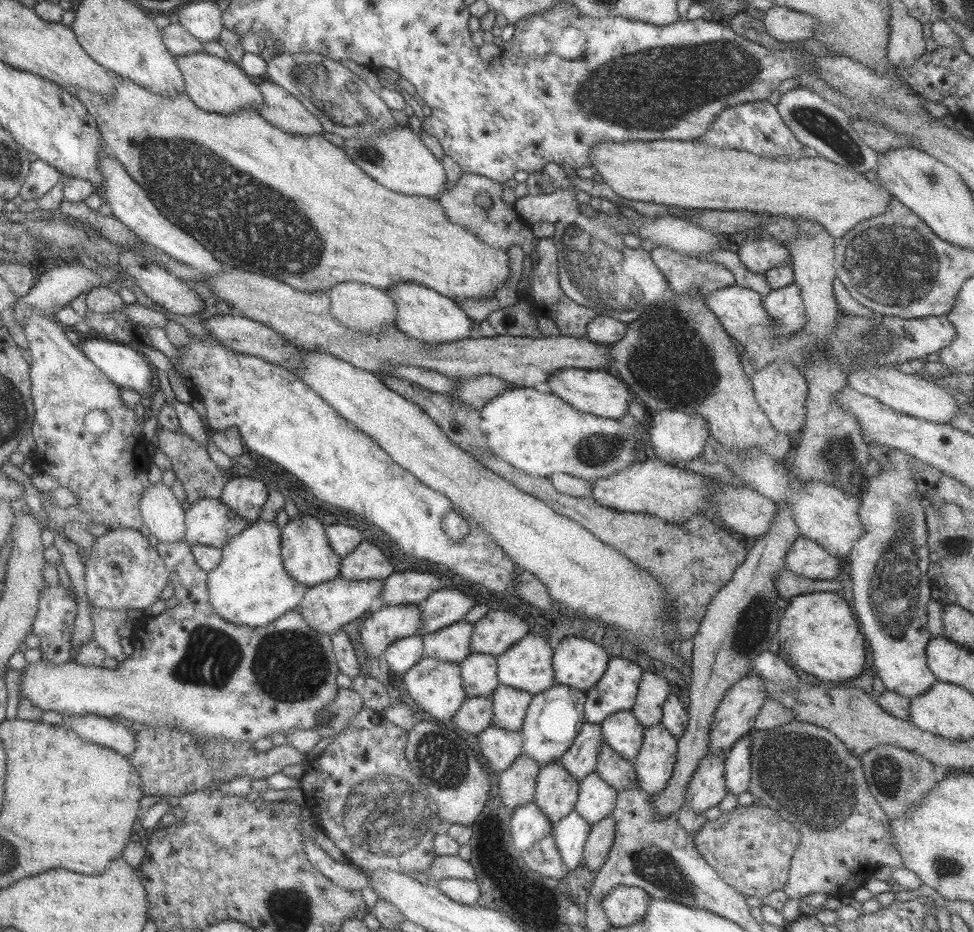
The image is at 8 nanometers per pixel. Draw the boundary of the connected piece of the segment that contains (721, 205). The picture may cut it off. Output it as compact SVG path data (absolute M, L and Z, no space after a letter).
M624 140L624 142L600 142L590 150L595 171L622 198L679 206L685 209L722 211L752 211L771 215L803 217L816 221L834 238L842 238L860 221L884 214L894 200L891 194L879 186L872 176L844 168L824 157L792 158L786 156L764 157L736 148L710 147L702 141L683 140Z

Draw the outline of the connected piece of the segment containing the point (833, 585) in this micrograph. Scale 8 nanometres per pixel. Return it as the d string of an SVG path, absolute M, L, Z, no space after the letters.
M786 568L780 569L776 575L776 588L782 599L789 600L800 594L811 592L842 592L843 586L837 579L832 580L814 580L800 576Z

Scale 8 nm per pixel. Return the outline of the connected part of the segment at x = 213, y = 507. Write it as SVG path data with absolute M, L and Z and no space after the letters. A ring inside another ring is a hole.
M206 497L186 510L185 542L223 549L230 538L250 524L221 499Z

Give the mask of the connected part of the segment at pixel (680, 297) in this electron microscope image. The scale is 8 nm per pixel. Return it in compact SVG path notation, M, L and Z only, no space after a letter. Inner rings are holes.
M698 288L686 290L682 294L674 292L672 302L646 310L640 318L627 323L624 337L608 345L608 353L612 355L609 371L621 378L626 385L630 384L630 388L650 408L672 408L672 411L688 416L702 416L708 422L711 436L724 448L732 450L731 452L746 453L750 448L758 448L761 454L770 456L776 463L787 463L792 453L792 442L789 436L773 428L768 416L758 405L751 377L743 368L742 360L738 356L737 344L704 302L704 294Z

